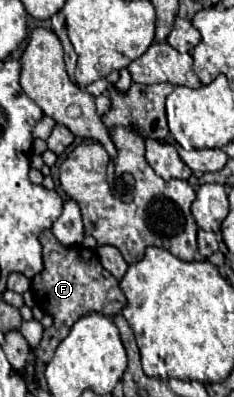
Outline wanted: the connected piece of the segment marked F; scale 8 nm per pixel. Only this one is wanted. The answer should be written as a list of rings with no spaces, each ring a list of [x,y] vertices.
[[[42,230],[38,238],[44,254],[44,270],[32,278],[32,294],[36,294],[38,308],[54,318],[54,324],[44,330],[44,338],[36,348],[36,356],[40,362],[48,364],[52,360],[52,354],[56,352],[56,346],[68,336],[72,324],[78,318],[90,312],[116,316],[126,306],[126,296],[120,290],[118,280],[108,270],[104,270],[94,250],[82,244],[66,248],[54,238],[52,230]]]

